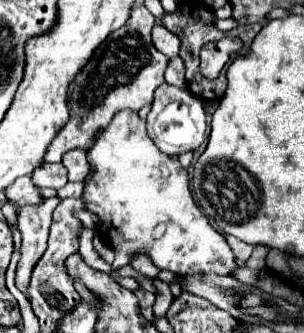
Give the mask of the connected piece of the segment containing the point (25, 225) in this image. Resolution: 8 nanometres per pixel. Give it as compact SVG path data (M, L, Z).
M60 197L44 199L38 205L26 205L26 209L20 209L18 213L18 229L22 233L22 247L20 247L22 257L16 269L16 287L24 295L30 281L30 273L46 249L52 213L60 205L60 201L62 201Z

